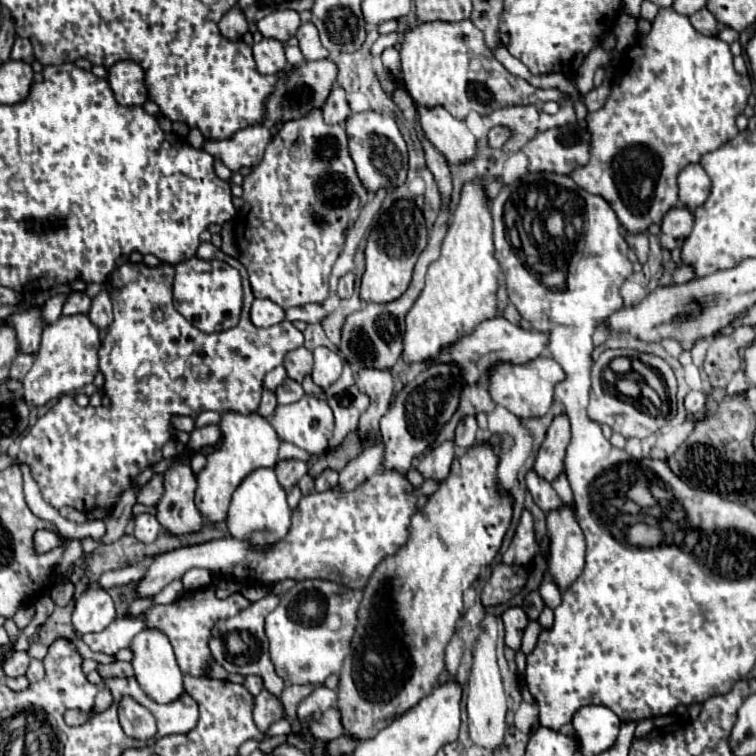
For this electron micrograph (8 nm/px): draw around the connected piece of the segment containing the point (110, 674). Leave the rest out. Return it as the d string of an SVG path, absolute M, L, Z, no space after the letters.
M111 662L107 666L97 666L97 672L101 674L103 680L129 678L129 676L133 676L133 666L131 666L131 662Z

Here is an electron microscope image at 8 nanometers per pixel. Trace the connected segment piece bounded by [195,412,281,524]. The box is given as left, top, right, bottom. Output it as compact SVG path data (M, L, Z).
M227 412L223 414L221 420L221 442L219 450L213 450L207 456L205 468L197 474L197 494L195 494L195 504L199 512L205 516L209 524L219 524L225 522L229 502L233 498L233 490L257 468L267 468L277 464L277 450L281 440L277 438L277 432L269 424L267 418L261 418L257 414L237 414L237 412Z

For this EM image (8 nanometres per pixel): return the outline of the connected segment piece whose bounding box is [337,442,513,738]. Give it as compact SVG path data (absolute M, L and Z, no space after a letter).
M481 442L455 458L449 476L429 496L421 514L411 516L409 538L395 552L385 556L373 570L363 588L363 600L357 612L351 652L345 656L339 680L341 722L355 738L373 738L377 730L393 722L399 714L427 696L445 668L445 646L463 612L463 592L479 578L481 568L491 564L511 526L513 498L503 492L499 478L499 452L491 442Z

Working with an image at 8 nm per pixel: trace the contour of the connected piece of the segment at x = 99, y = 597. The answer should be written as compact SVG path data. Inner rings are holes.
M91 588L79 596L73 610L73 628L79 634L101 632L115 620L115 606L103 588Z

